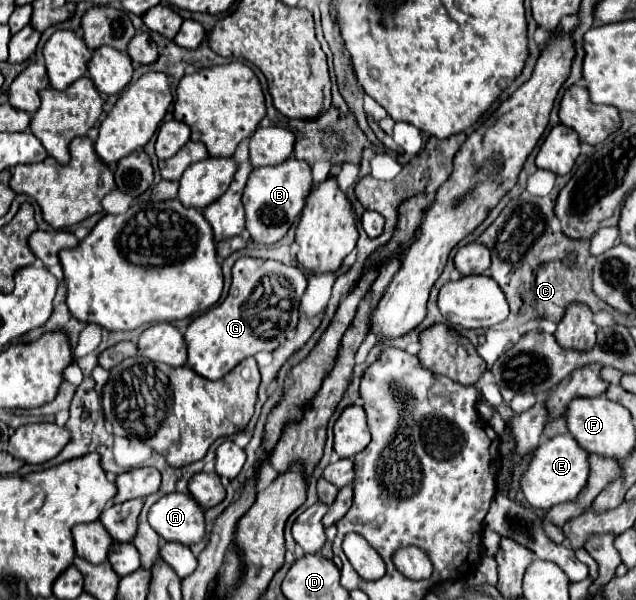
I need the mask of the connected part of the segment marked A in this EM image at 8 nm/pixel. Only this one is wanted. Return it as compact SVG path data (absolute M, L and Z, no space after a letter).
M182 492L162 496L150 508L148 522L168 542L192 546L204 538L204 510Z

